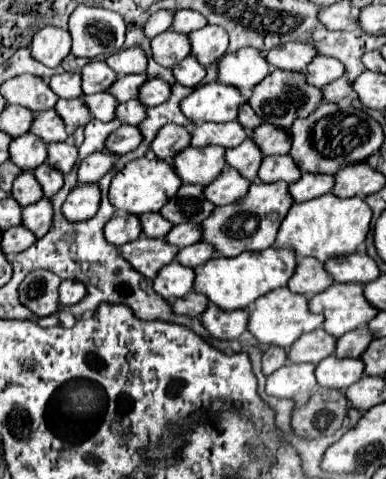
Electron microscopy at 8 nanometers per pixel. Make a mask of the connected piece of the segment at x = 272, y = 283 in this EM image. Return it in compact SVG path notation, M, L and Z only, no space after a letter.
M268 248L262 252L242 252L234 258L216 256L208 264L200 264L194 268L196 280L194 280L194 292L204 294L210 304L216 304L222 310L240 310L250 308L256 298L268 294L274 288L286 286L290 276L294 274L296 258L292 250L280 250L280 248Z

